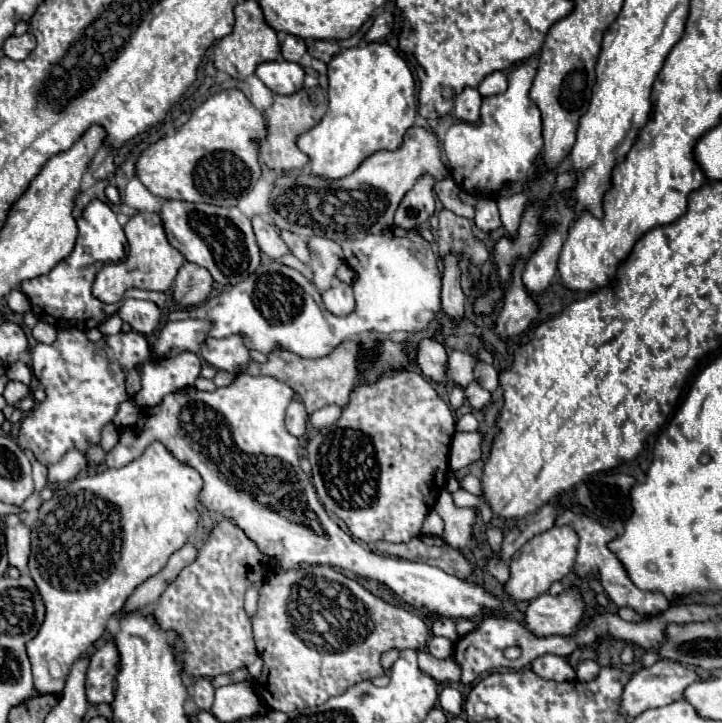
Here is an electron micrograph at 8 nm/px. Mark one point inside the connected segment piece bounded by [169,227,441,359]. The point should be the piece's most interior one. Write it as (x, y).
(397, 289)

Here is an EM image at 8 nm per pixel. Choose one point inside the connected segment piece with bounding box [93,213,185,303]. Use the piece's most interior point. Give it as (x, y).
(151, 263)

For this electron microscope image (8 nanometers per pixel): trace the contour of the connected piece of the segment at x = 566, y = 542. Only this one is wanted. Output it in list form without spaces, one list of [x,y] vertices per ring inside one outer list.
[[[555,525],[549,531],[535,535],[511,557],[511,563],[509,563],[511,577],[509,577],[509,583],[505,585],[505,591],[515,601],[531,601],[531,599],[547,593],[551,583],[561,581],[569,571],[573,571],[577,543],[579,543],[579,537],[569,525],[563,525],[563,527]]]

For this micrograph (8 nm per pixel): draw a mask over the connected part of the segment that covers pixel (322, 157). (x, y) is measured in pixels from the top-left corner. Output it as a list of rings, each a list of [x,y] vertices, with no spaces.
[[[387,43],[349,47],[329,63],[329,109],[317,127],[297,139],[297,147],[309,155],[311,173],[341,179],[357,169],[357,163],[381,149],[401,147],[403,135],[417,119],[413,75],[403,57]]]

